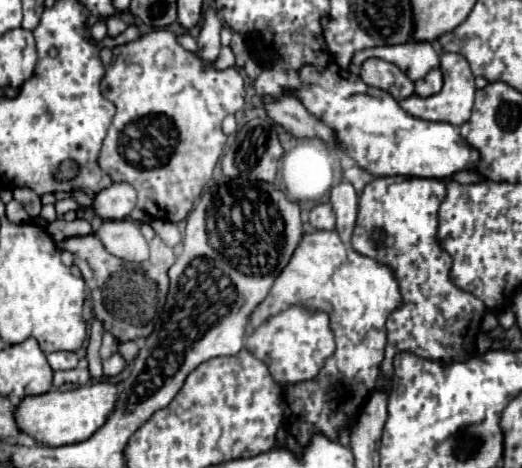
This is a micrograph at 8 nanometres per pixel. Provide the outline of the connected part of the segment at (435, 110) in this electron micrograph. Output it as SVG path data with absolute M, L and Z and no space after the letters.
M443 53L441 57L441 73L443 73L443 89L437 95L431 97L409 97L401 101L401 107L409 111L411 115L417 115L421 119L429 121L449 121L451 125L459 127L471 117L473 99L475 99L475 79L469 69L469 63L463 55L457 53Z

